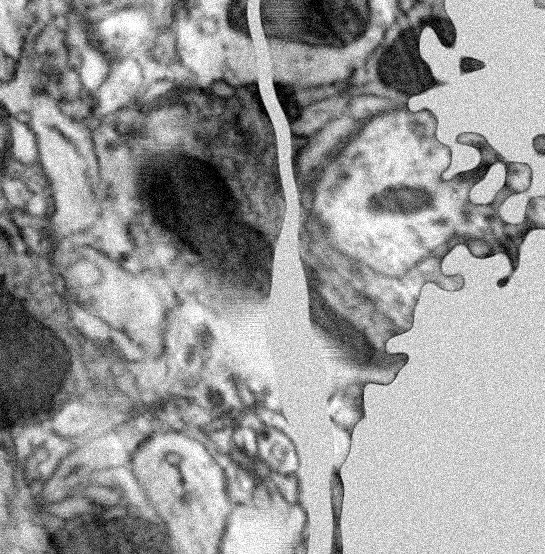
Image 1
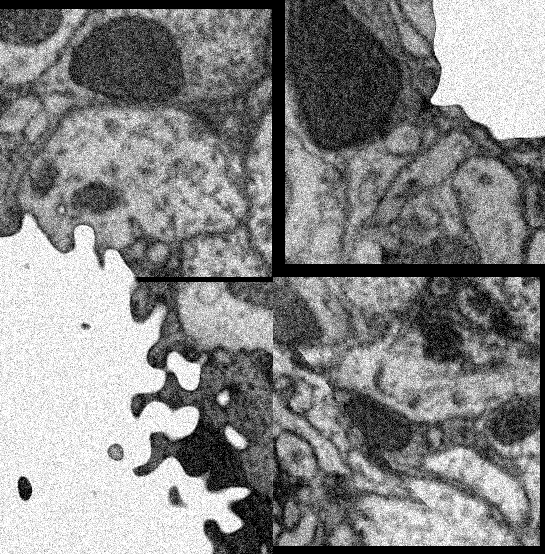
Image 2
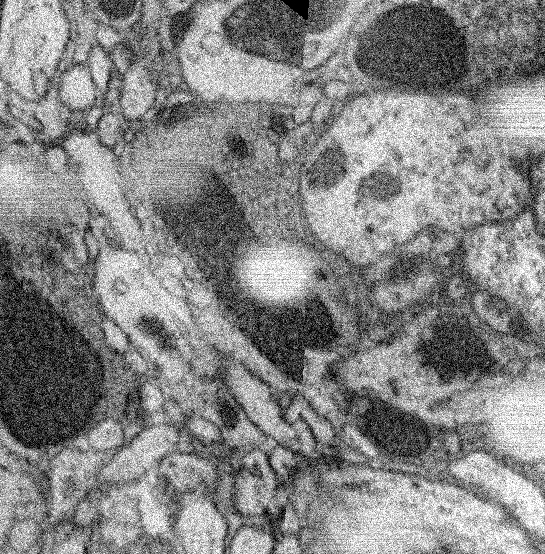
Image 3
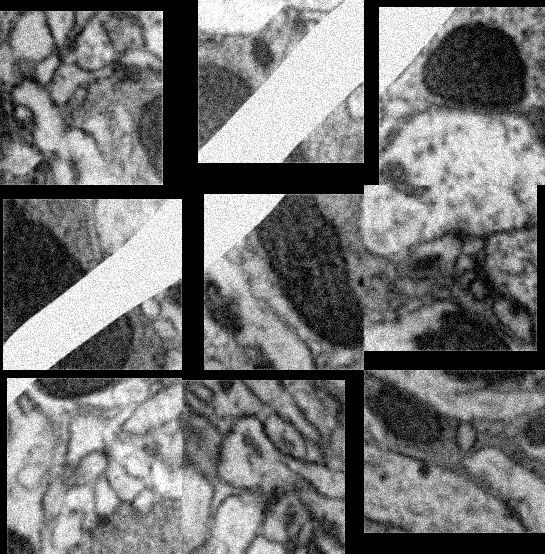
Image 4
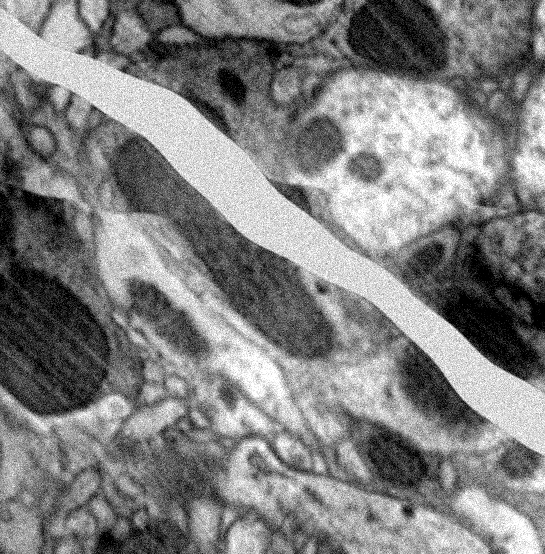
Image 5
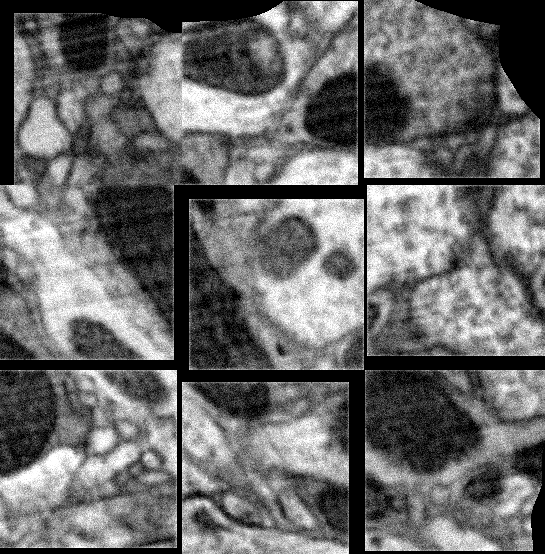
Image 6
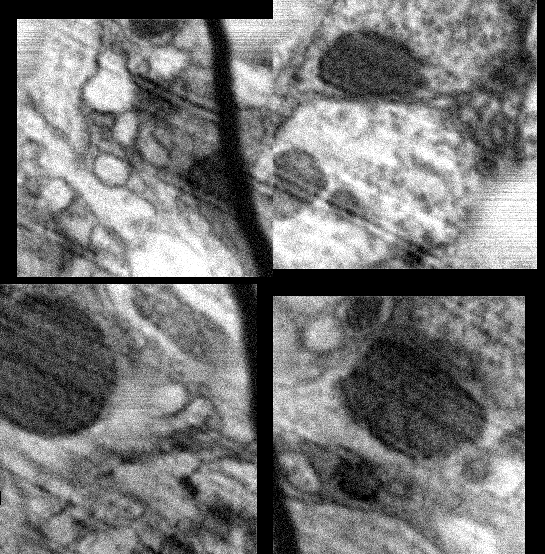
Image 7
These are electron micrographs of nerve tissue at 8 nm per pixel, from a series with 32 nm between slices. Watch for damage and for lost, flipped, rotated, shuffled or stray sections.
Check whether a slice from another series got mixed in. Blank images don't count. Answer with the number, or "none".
none

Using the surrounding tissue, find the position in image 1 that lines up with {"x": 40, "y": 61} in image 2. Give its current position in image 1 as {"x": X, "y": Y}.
{"x": 345, "y": 63}

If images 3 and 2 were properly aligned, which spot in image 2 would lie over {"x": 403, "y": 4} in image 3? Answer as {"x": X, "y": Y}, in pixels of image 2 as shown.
{"x": 118, "y": 17}

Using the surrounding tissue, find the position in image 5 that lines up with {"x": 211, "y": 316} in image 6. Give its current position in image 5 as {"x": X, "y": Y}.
{"x": 249, "y": 258}

